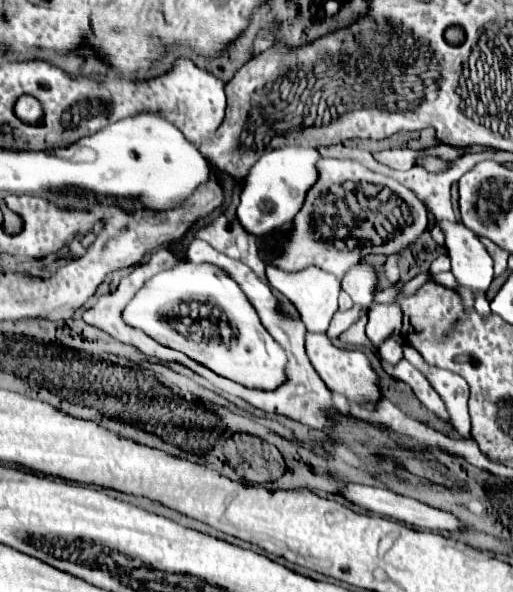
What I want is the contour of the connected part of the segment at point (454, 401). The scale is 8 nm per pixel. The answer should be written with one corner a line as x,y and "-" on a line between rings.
408,346
408,352
404,356
428,374
428,380
432,382
432,388
444,398
448,412
452,414
452,424
456,432
464,438
470,436
470,422
468,422
468,384
464,378
444,370
428,370
428,364
422,362
422,358

